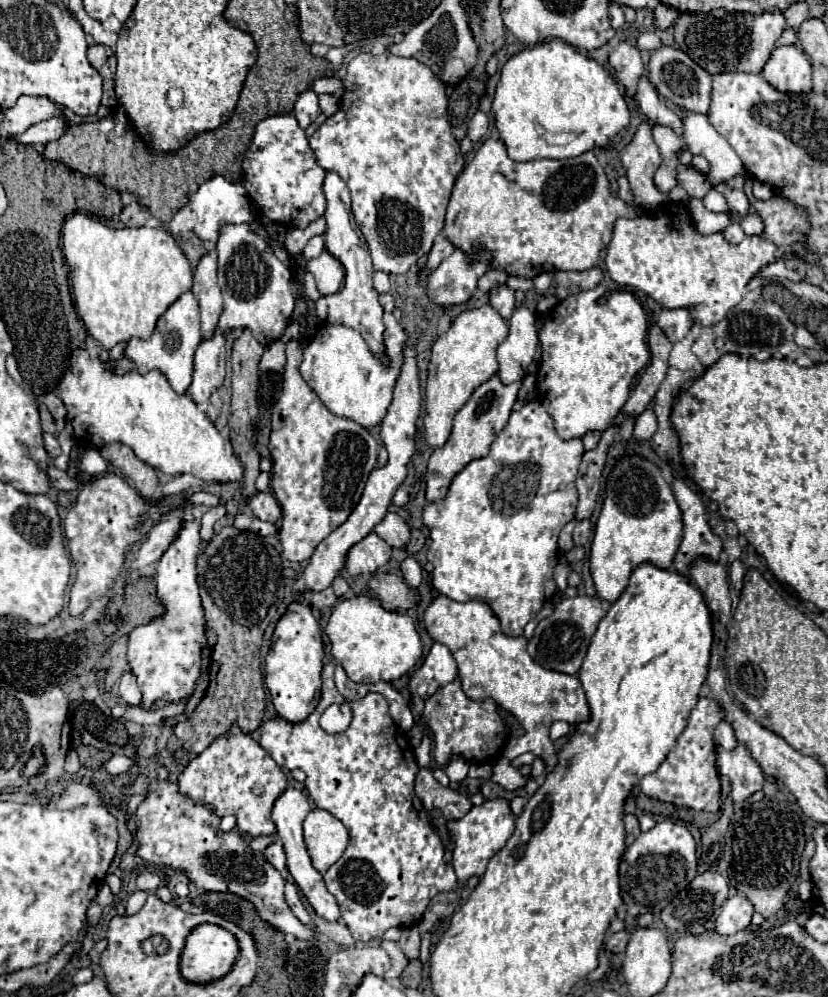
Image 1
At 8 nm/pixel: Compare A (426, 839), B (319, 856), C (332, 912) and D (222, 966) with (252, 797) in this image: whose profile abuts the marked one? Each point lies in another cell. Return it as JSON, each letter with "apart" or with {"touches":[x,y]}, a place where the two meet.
{"A":{"touches":[270,756]},"B":"apart","C":{"touches":[272,806]},"D":"apart"}

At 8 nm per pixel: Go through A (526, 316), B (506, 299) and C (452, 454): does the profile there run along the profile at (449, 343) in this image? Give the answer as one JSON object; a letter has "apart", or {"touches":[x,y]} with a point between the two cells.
{"A":{"touches":[498,346]},"B":{"touches":[497,312]},"C":{"touches":[460,409]}}

